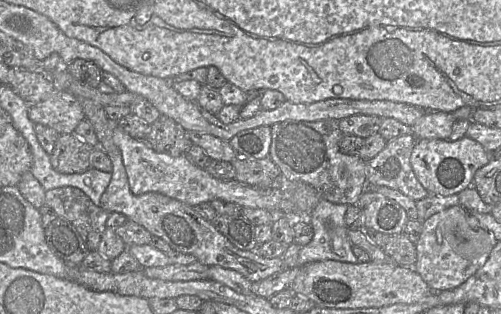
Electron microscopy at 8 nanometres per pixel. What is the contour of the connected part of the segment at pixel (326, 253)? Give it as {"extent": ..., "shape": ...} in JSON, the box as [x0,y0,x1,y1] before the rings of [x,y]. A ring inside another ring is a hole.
{"extent":[297,199,359,267],"shape":[[[321,199],[310,215],[310,224],[314,235],[312,240],[300,248],[297,266],[302,267],[311,262],[332,260],[359,263],[354,255],[348,238],[349,228],[345,224],[348,204],[336,204]],[[343,248],[345,255],[336,255],[336,249]]]}

